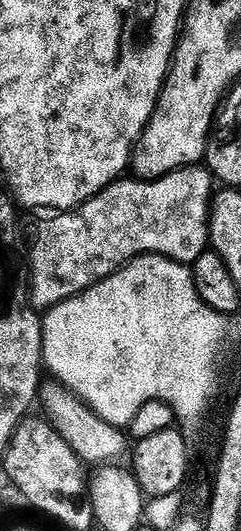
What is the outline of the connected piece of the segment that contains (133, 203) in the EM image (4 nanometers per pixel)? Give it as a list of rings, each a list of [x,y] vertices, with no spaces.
[[[205,166],[181,167],[158,179],[126,178],[115,179],[87,203],[80,204],[73,211],[51,214],[47,223],[39,225],[34,248],[30,251],[30,267],[28,266],[30,301],[39,312],[45,313],[57,303],[63,303],[89,287],[95,287],[140,255],[163,255],[178,263],[193,265],[208,250],[210,205],[216,183]]]

